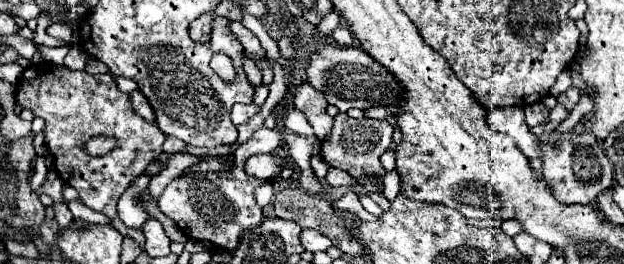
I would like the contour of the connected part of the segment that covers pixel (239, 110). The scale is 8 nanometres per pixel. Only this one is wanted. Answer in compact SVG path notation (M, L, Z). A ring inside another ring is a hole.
M237 103L232 107L230 114L231 121L235 126L248 123L248 121L250 121L250 117L254 117L254 115L256 115L258 111L260 111L260 107L258 107L258 105L255 105L254 103Z

